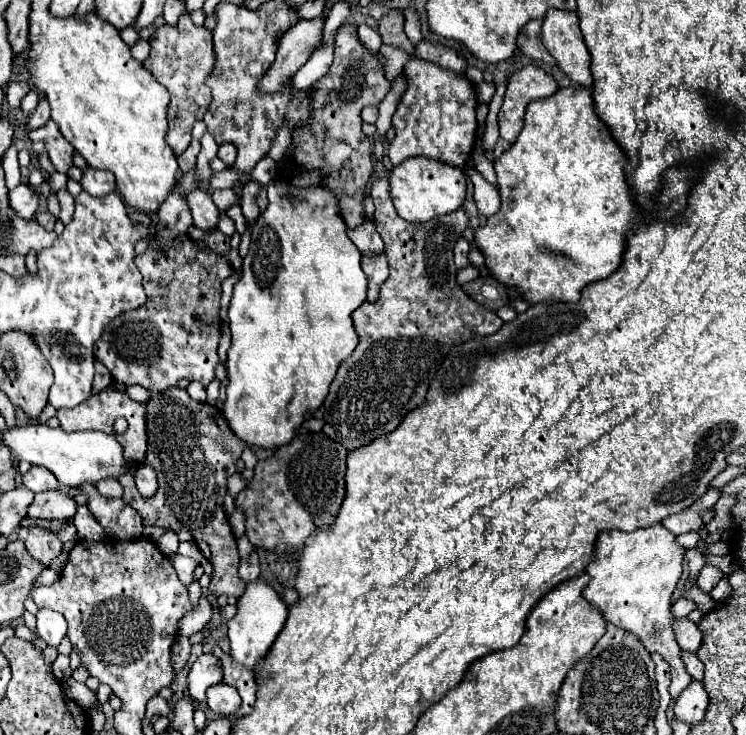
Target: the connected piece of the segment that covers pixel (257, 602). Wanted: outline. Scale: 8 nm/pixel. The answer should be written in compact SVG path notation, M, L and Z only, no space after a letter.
M262 580L254 584L246 584L246 592L242 598L238 598L238 612L228 622L228 638L230 638L230 650L232 658L246 666L250 672L256 670L258 662L266 658L270 652L270 646L278 638L280 630L284 628L284 622L288 618L288 606L282 602L282 598Z

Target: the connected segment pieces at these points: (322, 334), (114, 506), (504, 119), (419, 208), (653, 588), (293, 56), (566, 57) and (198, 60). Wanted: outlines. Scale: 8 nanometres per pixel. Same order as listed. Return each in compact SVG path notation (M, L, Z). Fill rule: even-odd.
M274 180L266 188L270 204L252 228L252 244L228 306L232 346L226 358L228 384L222 412L240 440L274 450L290 444L306 416L324 404L340 362L356 348L352 312L366 300L368 280L360 268L360 250L346 236L332 192L322 186L300 190L284 180Z
M82 484L80 490L88 498L88 510L110 536L118 540L134 540L136 536L142 536L144 524L132 506L120 498L104 498L98 494L96 484Z
M530 64L514 72L508 78L504 104L498 112L500 138L512 144L520 134L526 106L532 100L542 100L542 98L552 96L556 90L558 90L558 84L554 82L554 78L538 66Z
M414 156L414 158L408 158L402 164L394 166L392 172L388 174L388 182L390 182L390 196L392 196L392 202L396 206L396 212L408 222L428 222L434 216L448 214L448 212L460 208L464 202L464 196L466 196L466 174L464 174L464 170L454 168L452 164L446 164L440 160L430 160L426 156Z
M662 524L634 532L604 530L594 544L594 560L586 566L590 584L582 594L588 604L600 610L606 622L632 632L650 654L660 654L670 664L670 694L674 700L692 680L680 660L680 646L672 628L674 616L670 612L670 598L682 576L684 552L686 550L674 542L674 534Z
M312 18L312 20L298 20L280 40L276 60L272 68L266 72L266 76L260 82L262 94L274 94L280 92L292 76L304 66L314 52L314 46L322 38L322 26L324 20Z
M550 8L542 24L542 42L570 80L586 88L592 86L592 58L586 48L576 12Z
M182 14L176 26L160 26L150 36L150 56L144 60L144 68L152 72L152 76L168 88L170 92L170 106L168 106L168 134L166 142L180 156L190 140L192 140L192 126L200 120L210 104L210 88L206 86L206 78L214 70L214 42L212 32L206 28L198 28L192 24L190 14Z

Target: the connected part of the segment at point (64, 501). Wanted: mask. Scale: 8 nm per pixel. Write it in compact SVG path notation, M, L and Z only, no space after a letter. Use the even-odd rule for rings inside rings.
M52 490L52 492L42 492L34 496L34 502L28 506L28 516L34 520L68 520L76 514L76 502L64 492Z

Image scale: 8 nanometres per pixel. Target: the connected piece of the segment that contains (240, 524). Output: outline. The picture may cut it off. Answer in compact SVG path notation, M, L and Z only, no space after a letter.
M236 508L236 512L228 518L228 522L230 522L230 526L232 526L232 532L234 532L234 536L236 538L240 538L242 534L244 534L244 516L242 516L242 512Z

